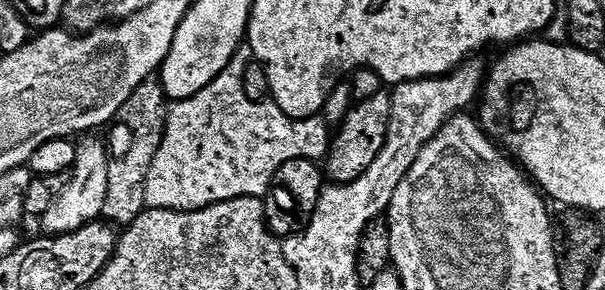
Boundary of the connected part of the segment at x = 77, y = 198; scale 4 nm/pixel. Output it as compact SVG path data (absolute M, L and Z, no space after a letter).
M84 137L76 147L76 160L70 163L68 184L61 186L56 192L56 199L46 209L46 213L39 216L38 223L44 226L43 234L65 235L82 229L87 223L97 222L101 218L102 205L106 197L106 177L108 176L108 149L103 138Z

